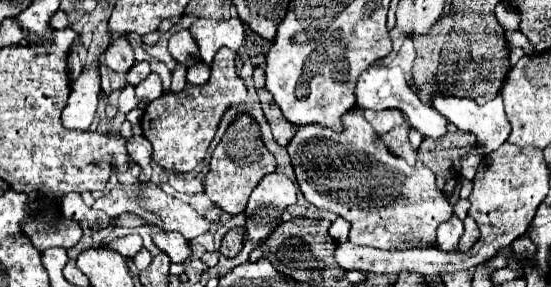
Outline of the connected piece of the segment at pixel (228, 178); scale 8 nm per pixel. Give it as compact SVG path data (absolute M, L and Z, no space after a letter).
M239 116L229 126L221 144L213 152L209 174L203 182L205 184L205 194L215 202L215 206L219 206L227 214L235 216L235 214L245 210L249 194L253 192L257 182L265 174L271 174L273 170L275 170L275 158L267 152L263 140L259 136L259 126L249 116Z

